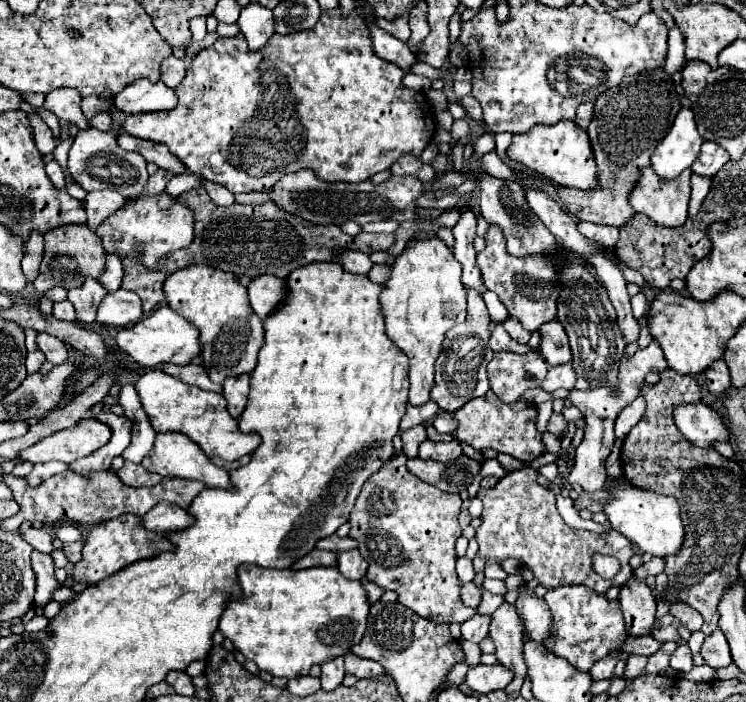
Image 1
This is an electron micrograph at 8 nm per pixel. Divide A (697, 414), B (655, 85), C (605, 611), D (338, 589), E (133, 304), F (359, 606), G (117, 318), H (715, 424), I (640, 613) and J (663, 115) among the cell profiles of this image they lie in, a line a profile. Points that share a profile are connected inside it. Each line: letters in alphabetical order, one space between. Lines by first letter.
A H
B J
C
D F
E G
I

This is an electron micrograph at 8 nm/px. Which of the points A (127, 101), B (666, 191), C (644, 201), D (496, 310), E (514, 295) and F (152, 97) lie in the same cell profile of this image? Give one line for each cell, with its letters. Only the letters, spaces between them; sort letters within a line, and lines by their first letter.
A F
B C
D
E

